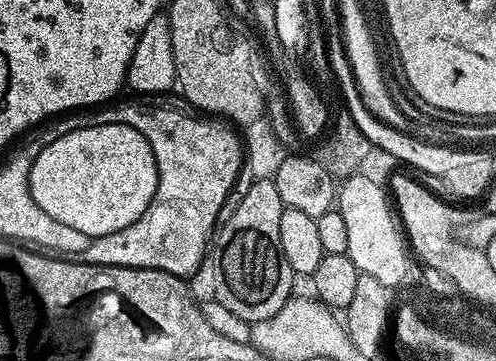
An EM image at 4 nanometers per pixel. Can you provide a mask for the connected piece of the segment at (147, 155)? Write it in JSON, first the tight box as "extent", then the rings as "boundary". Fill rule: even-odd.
{"extent":[27,124,158,240],"boundary":[[[102,124],[66,132],[66,136],[58,136],[54,144],[46,144],[30,168],[27,184],[34,204],[38,204],[46,216],[54,216],[58,224],[66,224],[66,228],[74,228],[91,240],[134,224],[134,220],[146,212],[158,184],[158,168],[154,152],[150,152],[150,144],[138,128],[126,124]]]}

